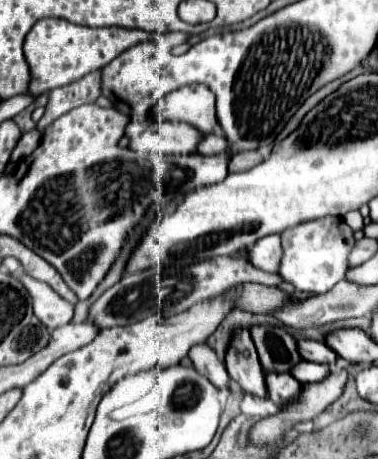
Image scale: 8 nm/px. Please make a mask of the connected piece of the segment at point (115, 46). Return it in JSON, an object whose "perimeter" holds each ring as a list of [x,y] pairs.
{"perimeter":[[[42,19],[26,35],[24,55],[28,57],[32,81],[36,81],[36,67],[96,67],[96,69],[102,69],[114,57],[118,57],[124,49],[130,49],[132,45],[154,41],[166,49],[171,49],[187,39],[188,35],[181,32],[158,34],[140,31],[140,29],[124,29],[124,27],[84,27],[84,25],[74,25],[66,19]]]}

